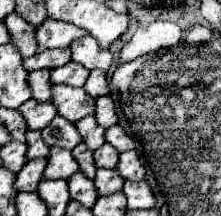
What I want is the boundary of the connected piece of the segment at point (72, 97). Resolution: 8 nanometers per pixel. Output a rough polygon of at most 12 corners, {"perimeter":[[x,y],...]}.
{"perimeter":[[54,86],[58,114],[78,122],[96,110],[86,90]]}

